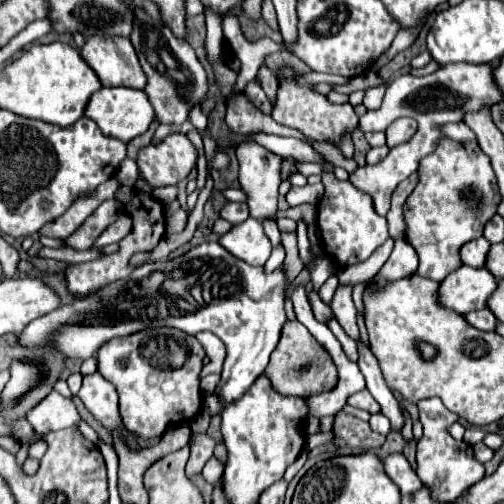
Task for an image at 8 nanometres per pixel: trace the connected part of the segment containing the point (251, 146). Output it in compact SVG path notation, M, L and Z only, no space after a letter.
M245 142L237 146L237 160L239 160L239 184L241 190L247 194L247 206L249 214L259 220L277 220L277 196L279 196L279 156L271 154L267 148L255 144L255 142Z

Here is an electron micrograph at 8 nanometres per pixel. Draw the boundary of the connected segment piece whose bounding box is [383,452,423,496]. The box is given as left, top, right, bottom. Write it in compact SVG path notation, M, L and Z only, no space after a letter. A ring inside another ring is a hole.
M399 452L399 454L391 454L383 460L385 464L385 472L387 476L393 480L393 484L399 488L401 496L407 496L407 494L413 494L417 492L423 484L419 482L415 470L409 466L407 458Z

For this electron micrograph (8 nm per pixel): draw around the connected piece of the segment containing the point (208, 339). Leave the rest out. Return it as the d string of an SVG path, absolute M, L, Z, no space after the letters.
M199 332L197 334L197 340L203 344L207 356L211 358L210 362L203 367L200 378L202 375L211 374L211 372L221 372L221 366L223 366L223 360L225 360L225 348L223 348L223 342L213 336L211 332Z

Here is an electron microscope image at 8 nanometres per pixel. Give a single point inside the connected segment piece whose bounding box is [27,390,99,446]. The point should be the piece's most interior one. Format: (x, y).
(55, 412)

